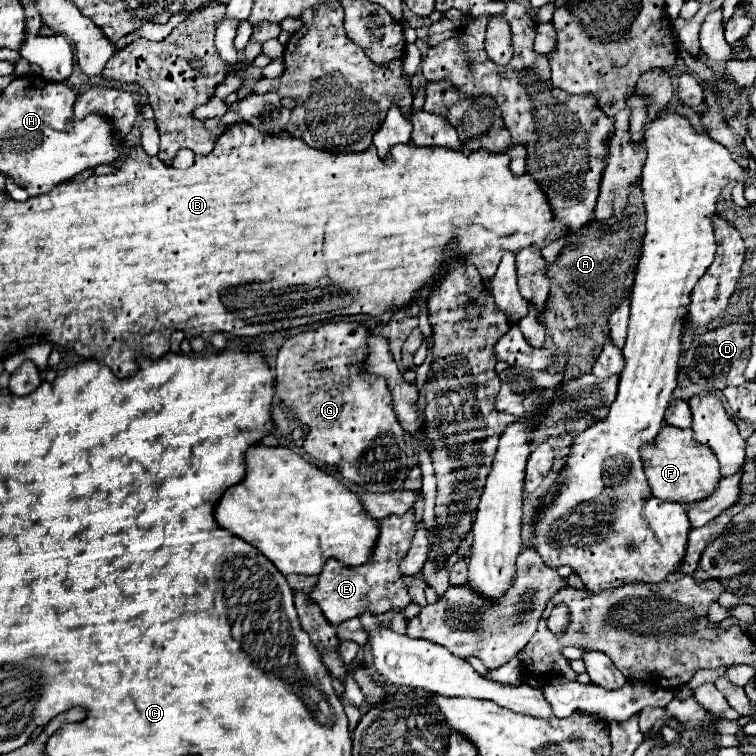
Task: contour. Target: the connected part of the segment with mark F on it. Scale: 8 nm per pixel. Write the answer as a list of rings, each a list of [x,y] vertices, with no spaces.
[[[663,424],[653,444],[641,446],[639,452],[643,458],[643,466],[645,466],[645,474],[651,490],[657,498],[663,498],[663,500],[675,500],[683,504],[703,500],[703,496],[709,496],[715,490],[715,484],[721,478],[719,462],[715,454],[705,444],[695,442],[691,430],[681,430],[681,428]]]

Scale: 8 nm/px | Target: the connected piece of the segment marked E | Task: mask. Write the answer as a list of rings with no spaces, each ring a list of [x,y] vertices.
[[[415,510],[397,516],[385,516],[379,522],[379,536],[371,550],[369,562],[361,566],[343,566],[339,560],[329,558],[319,574],[319,582],[309,594],[311,600],[319,604],[325,618],[331,624],[339,624],[347,618],[357,616],[361,610],[369,610],[373,614],[381,614],[387,610],[403,610],[407,604],[411,604],[411,598],[407,594],[407,586],[403,584],[403,576],[399,572],[399,560],[405,556],[407,548],[411,546],[411,536],[415,532]]]

